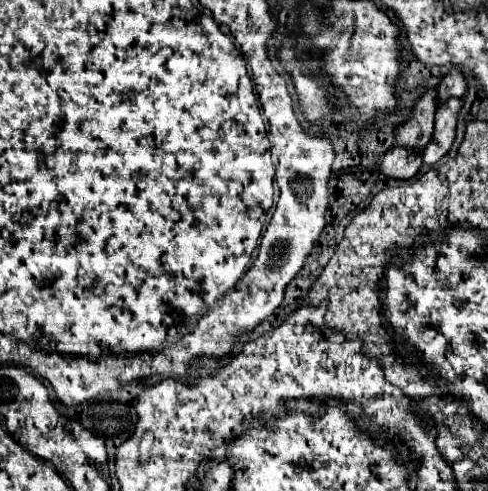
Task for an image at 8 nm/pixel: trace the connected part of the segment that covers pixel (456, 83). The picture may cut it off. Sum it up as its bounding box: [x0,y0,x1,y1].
[438,68,468,102]

